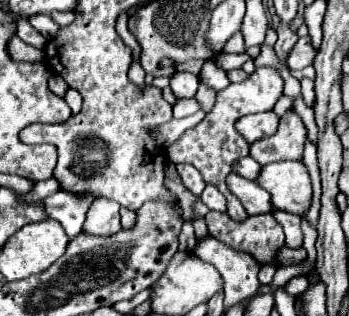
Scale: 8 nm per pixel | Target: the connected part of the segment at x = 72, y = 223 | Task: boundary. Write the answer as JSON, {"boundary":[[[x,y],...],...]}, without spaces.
{"boundary":[[[58,191],[44,199],[46,213],[62,223],[66,235],[72,239],[82,231],[82,223],[86,219],[86,211],[90,203],[94,201],[94,195],[74,195],[70,191]]]}

